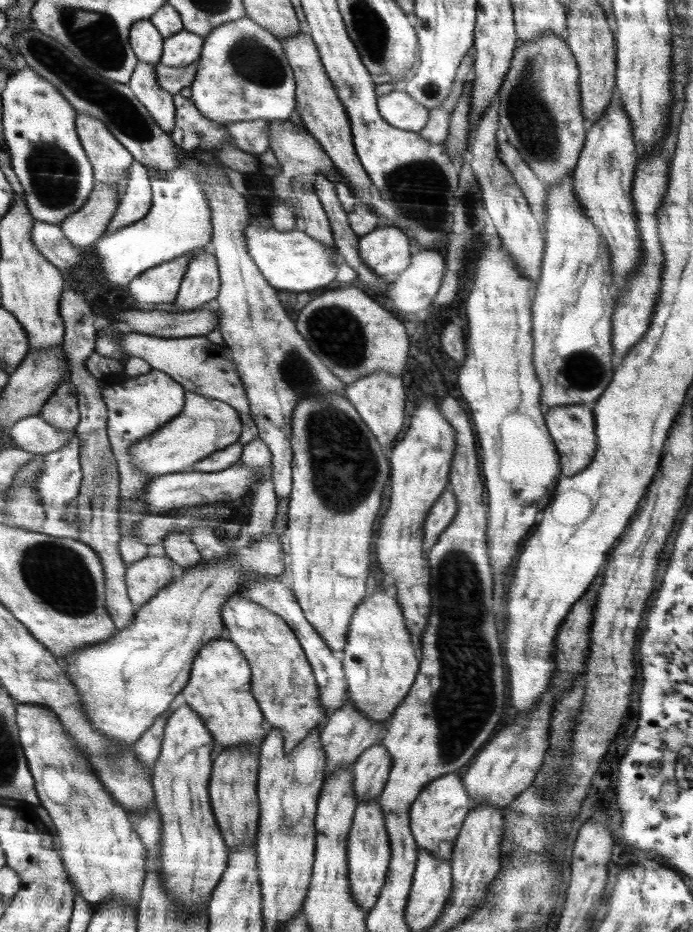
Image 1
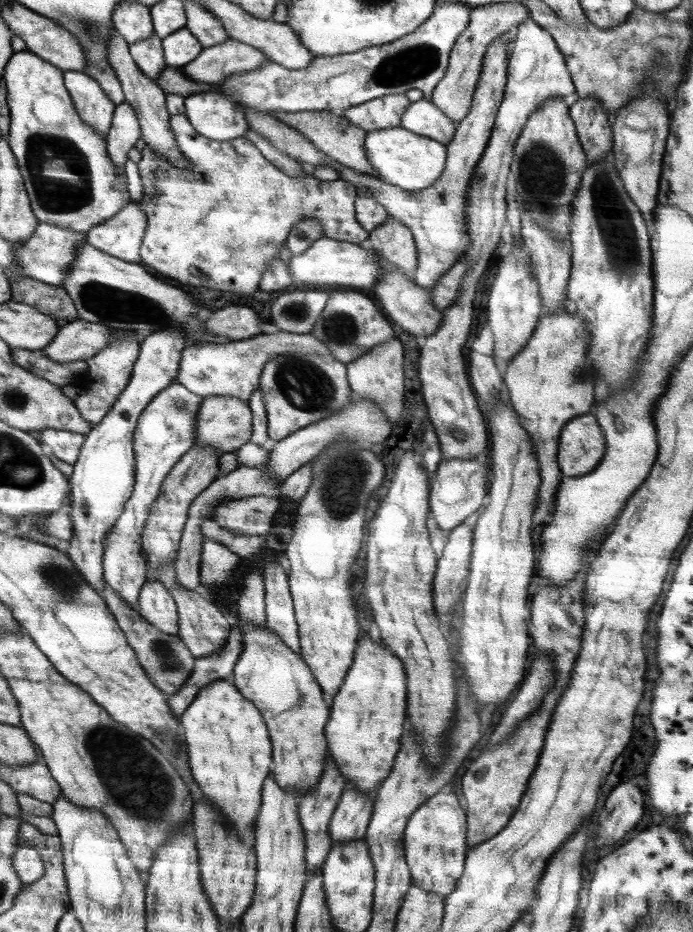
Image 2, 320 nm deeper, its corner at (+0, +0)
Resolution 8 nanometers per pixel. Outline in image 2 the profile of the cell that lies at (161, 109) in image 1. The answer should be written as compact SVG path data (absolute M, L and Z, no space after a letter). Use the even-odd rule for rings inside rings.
M154 34L148 39L139 40L139 43L130 44L129 53L140 72L150 80L158 82L162 70L167 66L161 38Z

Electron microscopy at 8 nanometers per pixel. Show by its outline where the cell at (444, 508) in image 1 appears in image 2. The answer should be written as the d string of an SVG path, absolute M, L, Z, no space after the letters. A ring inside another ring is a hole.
M487 454L475 459L442 460L438 465L434 477L431 479L429 491L429 505L433 517L437 520L440 530L452 531L456 526L468 518L473 512L482 507L482 500L486 496L486 465Z

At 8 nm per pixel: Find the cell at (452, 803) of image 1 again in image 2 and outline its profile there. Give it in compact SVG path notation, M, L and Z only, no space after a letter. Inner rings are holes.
M440 790L414 811L408 819L403 841L411 884L436 894L454 892L467 856L467 814L453 790Z

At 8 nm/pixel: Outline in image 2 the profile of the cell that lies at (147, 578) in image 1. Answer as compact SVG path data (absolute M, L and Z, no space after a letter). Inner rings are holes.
M149 580L139 593L138 612L165 634L178 635L179 614L174 595L160 581Z

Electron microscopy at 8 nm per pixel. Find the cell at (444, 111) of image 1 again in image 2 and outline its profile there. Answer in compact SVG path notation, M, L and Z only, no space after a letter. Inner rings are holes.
M521 1L492 3L473 7L470 10L470 20L468 26L454 42L454 47L448 58L448 67L444 77L433 89L431 101L444 112L448 120L452 120L455 125L460 123L468 112L472 104L473 94L480 79L480 72L487 46L490 45L497 36L508 32L513 26L522 24L530 18L529 10Z

